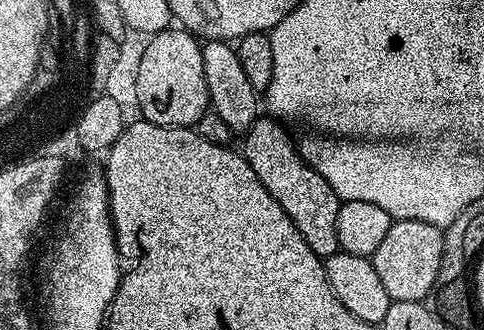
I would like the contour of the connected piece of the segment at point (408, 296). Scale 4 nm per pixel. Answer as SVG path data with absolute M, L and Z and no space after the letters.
M393 220L386 238L374 250L371 256L374 271L382 281L382 287L392 301L424 302L429 298L432 288L437 287L438 266L441 265L443 248L443 231L430 222L417 220Z

